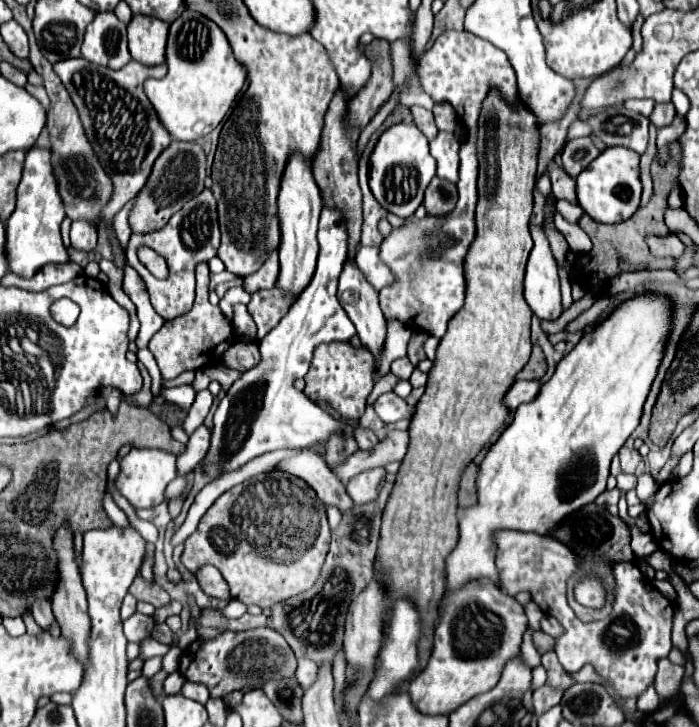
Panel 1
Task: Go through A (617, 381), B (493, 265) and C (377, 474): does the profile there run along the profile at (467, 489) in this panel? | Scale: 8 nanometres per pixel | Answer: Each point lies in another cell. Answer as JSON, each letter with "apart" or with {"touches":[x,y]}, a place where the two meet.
{"A":{"touches":[475,490]},"B":{"touches":[458,482]},"C":"apart"}

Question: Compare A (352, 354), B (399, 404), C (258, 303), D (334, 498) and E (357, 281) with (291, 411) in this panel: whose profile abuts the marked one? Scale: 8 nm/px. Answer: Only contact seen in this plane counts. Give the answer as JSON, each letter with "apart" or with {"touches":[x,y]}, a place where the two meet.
{"A":{"touches":[320,344]},"B":"apart","C":{"touches":[279,321]},"D":{"touches":[306,447]},"E":{"touches":[339,299]}}

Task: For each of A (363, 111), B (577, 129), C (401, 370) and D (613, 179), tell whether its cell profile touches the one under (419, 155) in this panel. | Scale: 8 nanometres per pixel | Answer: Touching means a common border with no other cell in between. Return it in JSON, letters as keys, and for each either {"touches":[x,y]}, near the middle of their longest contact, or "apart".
{"A":"apart","B":"apart","C":"apart","D":"apart"}

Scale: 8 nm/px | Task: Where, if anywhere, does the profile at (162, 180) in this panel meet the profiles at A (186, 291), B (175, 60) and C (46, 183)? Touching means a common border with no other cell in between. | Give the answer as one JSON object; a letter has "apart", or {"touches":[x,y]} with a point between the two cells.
{"A":{"touches":[171,216]},"B":{"touches":[184,141]},"C":"apart"}

